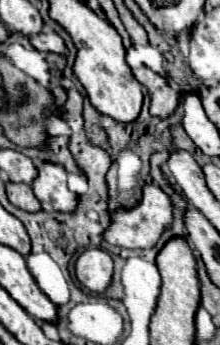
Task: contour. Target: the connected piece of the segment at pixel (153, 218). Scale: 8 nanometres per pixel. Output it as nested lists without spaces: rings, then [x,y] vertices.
[[[147,183],[143,187],[141,199],[137,205],[133,205],[131,209],[117,209],[111,211],[109,215],[109,227],[103,233],[103,239],[111,245],[117,247],[129,247],[129,249],[149,249],[157,243],[157,239],[161,237],[161,233],[165,229],[169,229],[171,225],[171,201],[169,197],[153,183]]]

